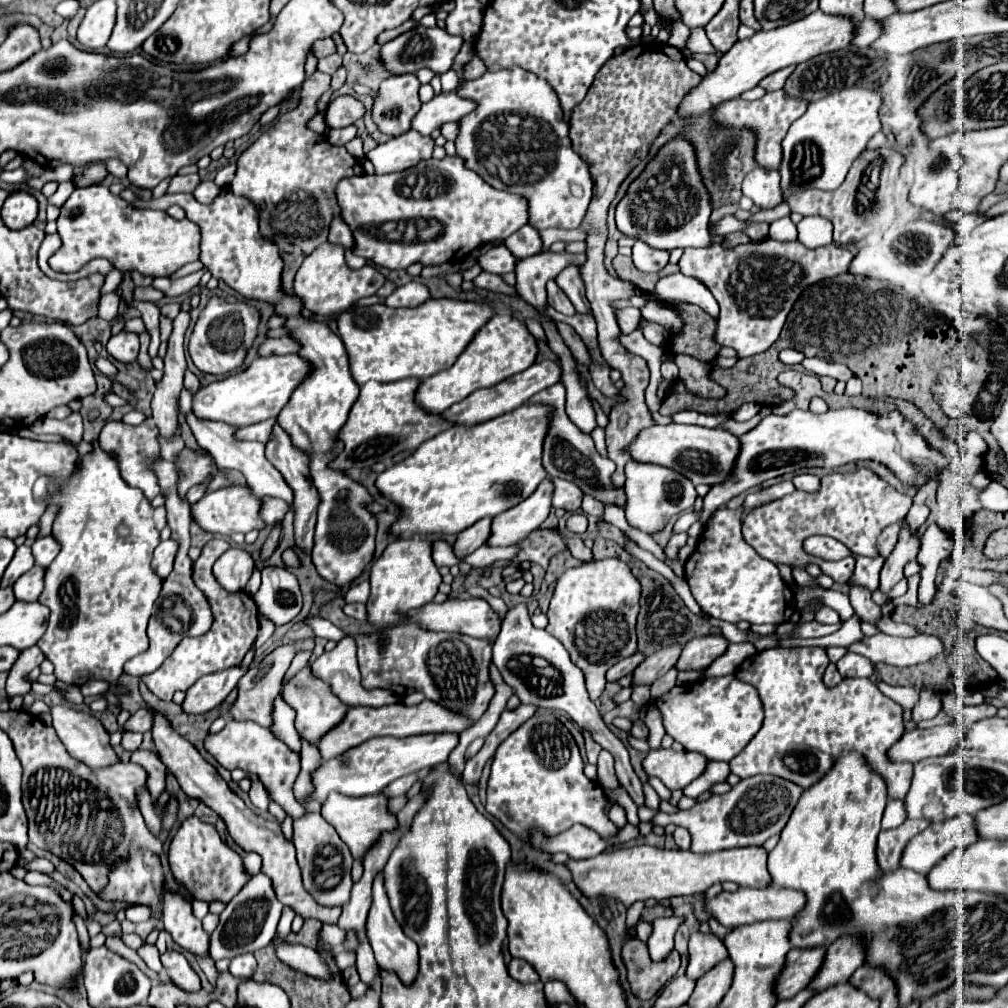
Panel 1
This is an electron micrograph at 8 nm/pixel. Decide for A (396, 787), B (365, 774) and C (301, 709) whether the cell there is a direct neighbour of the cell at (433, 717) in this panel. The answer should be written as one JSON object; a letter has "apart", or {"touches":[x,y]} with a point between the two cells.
{"A":"apart","B":{"touches":[390,736]},"C":{"touches":[334,727]}}

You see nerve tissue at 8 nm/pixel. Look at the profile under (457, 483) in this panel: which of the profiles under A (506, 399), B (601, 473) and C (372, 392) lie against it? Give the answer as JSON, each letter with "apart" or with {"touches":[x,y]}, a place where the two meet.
{"A":{"touches":[491,418]},"B":{"touches":[547,432]},"C":{"touches":[432,437]}}

